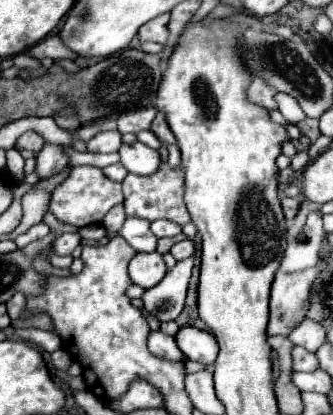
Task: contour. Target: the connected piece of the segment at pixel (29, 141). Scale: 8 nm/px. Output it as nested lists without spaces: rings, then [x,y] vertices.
[[[26,131],[26,133],[16,141],[18,147],[28,149],[28,151],[34,151],[34,153],[40,153],[42,147],[44,147],[44,143],[46,143],[44,137],[42,137],[40,133],[36,133],[36,131]]]

